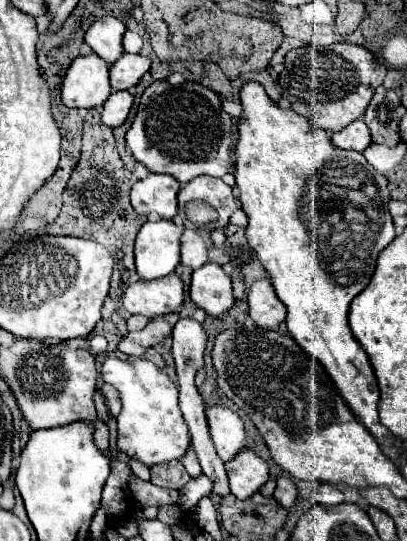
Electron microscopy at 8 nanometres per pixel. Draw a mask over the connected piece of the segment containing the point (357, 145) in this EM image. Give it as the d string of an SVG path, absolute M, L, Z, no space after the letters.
M359 118L355 122L351 122L349 126L345 126L343 130L335 132L331 136L331 140L337 144L337 148L343 148L343 150L357 150L357 152L363 152L371 140L369 140L369 132L367 132L367 124Z

